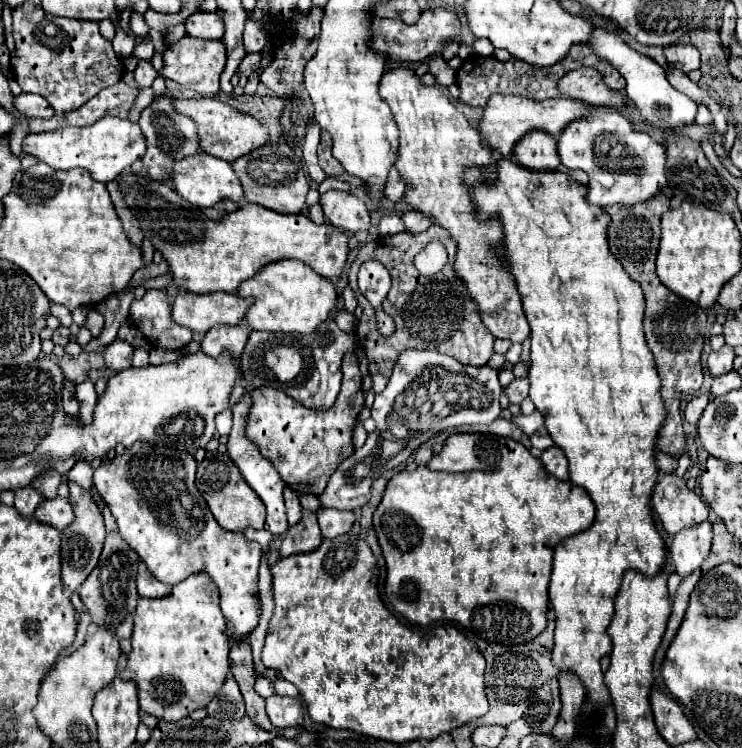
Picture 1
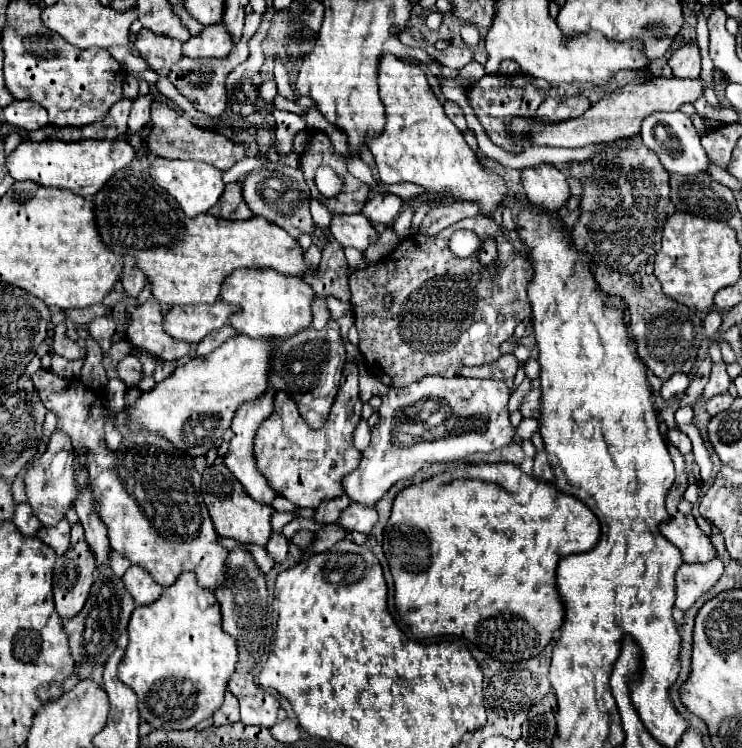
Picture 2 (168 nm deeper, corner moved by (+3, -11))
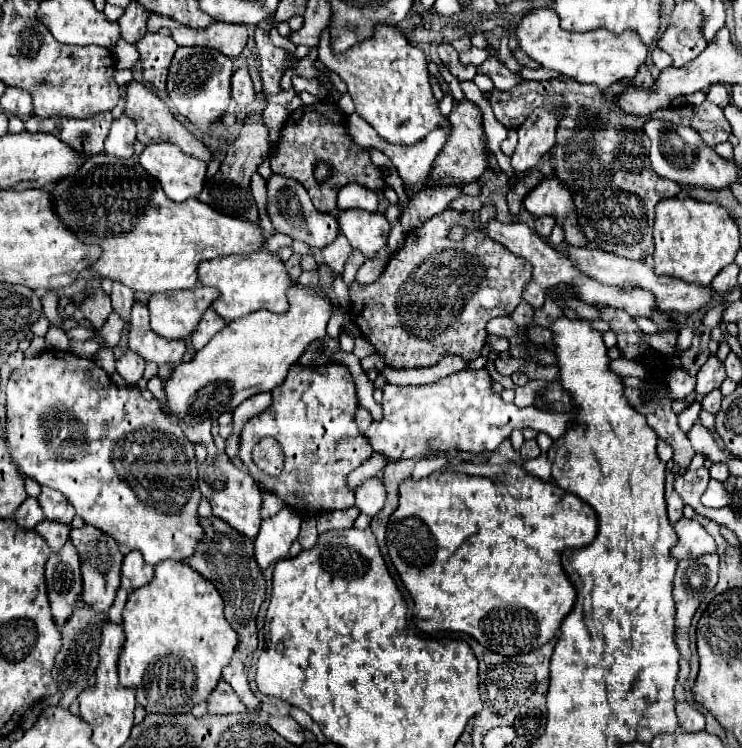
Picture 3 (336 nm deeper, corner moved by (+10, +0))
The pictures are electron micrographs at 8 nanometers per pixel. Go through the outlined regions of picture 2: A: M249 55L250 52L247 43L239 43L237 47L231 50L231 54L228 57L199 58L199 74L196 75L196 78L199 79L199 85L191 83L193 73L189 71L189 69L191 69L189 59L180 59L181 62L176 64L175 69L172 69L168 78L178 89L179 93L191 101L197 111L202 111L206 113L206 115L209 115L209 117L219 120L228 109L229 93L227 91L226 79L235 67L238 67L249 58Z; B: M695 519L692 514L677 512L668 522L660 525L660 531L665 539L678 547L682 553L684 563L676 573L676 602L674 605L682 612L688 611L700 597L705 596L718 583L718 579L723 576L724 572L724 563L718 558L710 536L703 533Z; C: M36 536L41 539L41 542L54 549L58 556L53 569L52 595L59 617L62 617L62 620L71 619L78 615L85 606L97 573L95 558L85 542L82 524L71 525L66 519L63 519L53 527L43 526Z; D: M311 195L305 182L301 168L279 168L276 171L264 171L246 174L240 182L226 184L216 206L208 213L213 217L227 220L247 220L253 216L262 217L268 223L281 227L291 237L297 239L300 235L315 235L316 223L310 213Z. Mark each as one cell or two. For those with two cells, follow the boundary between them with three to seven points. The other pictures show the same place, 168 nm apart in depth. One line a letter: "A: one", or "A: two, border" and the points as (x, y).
A: one
B: two, border (717, 558), (712, 558), (706, 562), (684, 563)
C: two, border (72, 525), (69, 532), (68, 548), (63, 554), (58, 556)
D: two, border (241, 181), (241, 195), (254, 215)

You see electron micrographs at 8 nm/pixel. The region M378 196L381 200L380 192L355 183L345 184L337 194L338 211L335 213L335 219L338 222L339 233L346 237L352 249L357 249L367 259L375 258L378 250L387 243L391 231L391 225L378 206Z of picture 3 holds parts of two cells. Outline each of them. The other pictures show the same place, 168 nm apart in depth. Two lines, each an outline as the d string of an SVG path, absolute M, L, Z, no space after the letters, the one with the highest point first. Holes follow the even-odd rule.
M355 183L345 184L337 194L337 209L355 208L367 210L367 212L378 212L381 210L381 207L378 206L378 196L381 200L380 192Z
M338 210L335 219L338 222L339 233L346 237L352 249L357 249L367 259L375 258L378 250L388 241L391 225L382 210Z

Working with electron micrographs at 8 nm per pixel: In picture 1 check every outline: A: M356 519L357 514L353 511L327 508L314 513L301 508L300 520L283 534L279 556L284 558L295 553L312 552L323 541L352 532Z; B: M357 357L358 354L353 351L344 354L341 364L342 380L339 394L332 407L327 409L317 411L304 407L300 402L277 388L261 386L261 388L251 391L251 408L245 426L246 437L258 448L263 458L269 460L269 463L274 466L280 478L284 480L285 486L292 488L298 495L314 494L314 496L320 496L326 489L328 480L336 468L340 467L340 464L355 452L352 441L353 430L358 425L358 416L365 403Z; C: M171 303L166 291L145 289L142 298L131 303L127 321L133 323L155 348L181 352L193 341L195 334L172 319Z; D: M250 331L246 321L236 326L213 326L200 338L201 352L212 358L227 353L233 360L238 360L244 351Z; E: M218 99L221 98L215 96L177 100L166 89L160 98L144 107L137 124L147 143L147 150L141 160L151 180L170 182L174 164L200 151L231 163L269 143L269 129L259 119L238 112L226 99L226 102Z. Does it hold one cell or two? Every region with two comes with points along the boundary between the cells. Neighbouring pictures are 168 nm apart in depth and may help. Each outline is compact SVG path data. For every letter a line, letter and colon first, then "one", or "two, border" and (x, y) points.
A: two, border (317, 513), (316, 520), (323, 540)
B: one
C: one
D: one
E: two, border (176, 99), (172, 106), (181, 114), (187, 115), (195, 123), (201, 150)

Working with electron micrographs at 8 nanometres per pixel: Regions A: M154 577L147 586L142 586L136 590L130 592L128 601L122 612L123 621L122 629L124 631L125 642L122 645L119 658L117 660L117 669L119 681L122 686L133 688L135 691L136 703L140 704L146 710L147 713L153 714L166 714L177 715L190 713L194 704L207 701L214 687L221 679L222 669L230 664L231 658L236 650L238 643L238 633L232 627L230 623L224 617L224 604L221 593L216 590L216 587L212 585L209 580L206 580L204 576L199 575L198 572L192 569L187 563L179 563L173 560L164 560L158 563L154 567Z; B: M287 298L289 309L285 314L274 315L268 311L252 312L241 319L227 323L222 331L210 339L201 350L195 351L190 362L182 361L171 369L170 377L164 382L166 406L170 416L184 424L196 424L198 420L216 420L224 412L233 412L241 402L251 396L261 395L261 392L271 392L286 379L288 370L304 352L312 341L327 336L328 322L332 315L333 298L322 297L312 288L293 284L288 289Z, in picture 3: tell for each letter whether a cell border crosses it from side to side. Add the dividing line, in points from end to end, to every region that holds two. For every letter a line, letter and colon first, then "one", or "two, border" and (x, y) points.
A: one
B: one

